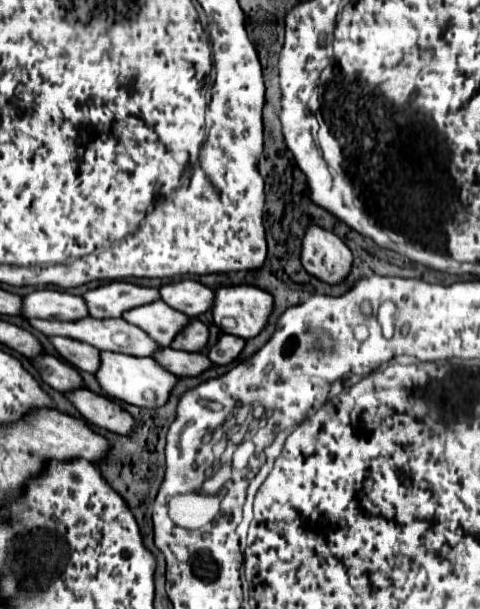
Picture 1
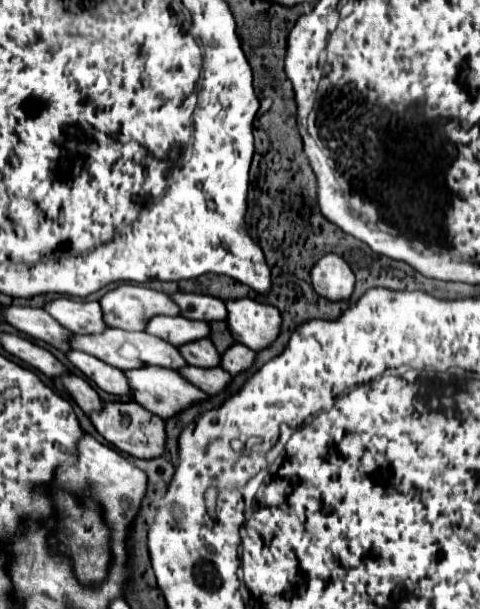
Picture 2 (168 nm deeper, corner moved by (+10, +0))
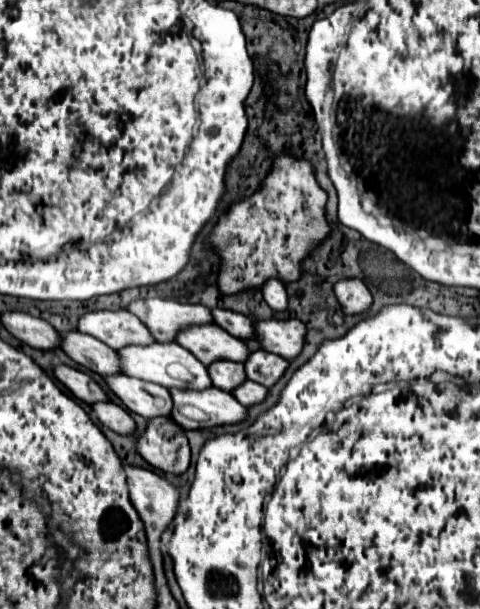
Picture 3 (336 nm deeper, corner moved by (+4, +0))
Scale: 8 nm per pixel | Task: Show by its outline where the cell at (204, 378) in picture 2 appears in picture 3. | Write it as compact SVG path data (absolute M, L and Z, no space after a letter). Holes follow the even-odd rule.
M246 380L242 386L238 386L234 392L234 398L242 404L242 406L256 406L256 404L262 404L268 396L268 388L258 384L258 382L252 382L252 380Z

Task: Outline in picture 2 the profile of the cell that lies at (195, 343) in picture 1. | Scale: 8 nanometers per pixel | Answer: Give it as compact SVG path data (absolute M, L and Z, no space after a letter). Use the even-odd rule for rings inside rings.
M200 338L198 342L188 342L184 346L178 346L178 352L192 366L212 368L220 364L220 354L216 352L214 344L208 338Z

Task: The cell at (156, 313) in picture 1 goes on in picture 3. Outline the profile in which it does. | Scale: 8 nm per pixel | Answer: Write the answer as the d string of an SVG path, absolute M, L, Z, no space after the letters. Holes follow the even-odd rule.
M216 324L190 326L182 330L178 334L178 344L190 350L204 366L210 366L210 362L220 360L246 362L246 358L250 356L250 348L244 340L234 338Z

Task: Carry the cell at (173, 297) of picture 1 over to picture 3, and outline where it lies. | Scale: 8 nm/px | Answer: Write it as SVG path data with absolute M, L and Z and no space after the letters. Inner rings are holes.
M220 308L212 310L212 314L214 314L216 324L220 328L224 328L226 332L230 332L232 336L236 336L240 340L256 340L252 318L238 314L238 312L232 312L232 310L220 310Z

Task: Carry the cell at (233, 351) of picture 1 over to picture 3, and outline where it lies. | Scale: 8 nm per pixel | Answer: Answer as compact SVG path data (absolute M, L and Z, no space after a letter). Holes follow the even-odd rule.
M256 350L250 354L248 362L244 364L246 376L266 388L272 388L286 372L288 360L284 360L278 354L266 352L266 350Z

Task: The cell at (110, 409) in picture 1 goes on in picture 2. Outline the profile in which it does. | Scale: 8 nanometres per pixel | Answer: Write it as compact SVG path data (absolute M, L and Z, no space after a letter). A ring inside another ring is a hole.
M108 400L102 402L102 410L90 412L88 414L94 428L112 444L116 446L120 452L126 452L130 456L136 458L156 458L164 452L164 420L148 410L144 410L142 406L138 406L136 402L118 402L118 400Z

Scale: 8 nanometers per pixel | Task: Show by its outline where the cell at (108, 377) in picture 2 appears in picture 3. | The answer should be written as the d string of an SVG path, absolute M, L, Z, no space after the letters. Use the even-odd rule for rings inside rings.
M110 376L106 378L106 382L128 410L144 416L146 420L156 416L170 418L170 410L174 404L170 392L164 386L130 376Z

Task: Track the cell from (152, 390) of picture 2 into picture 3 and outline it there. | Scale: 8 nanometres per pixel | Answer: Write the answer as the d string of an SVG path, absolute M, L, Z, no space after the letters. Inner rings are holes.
M210 388L202 392L194 390L170 390L174 400L174 422L184 426L186 430L198 430L198 428L212 428L212 426L232 426L246 420L248 410L228 392ZM182 406L194 406L202 410L208 418L206 420L192 420L180 412Z

